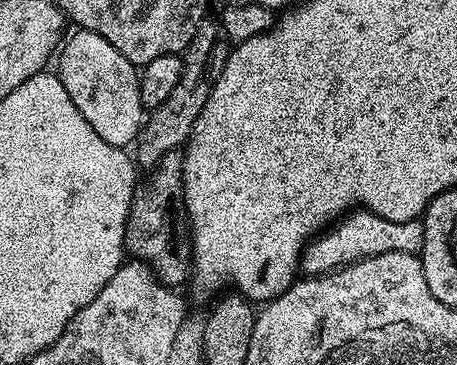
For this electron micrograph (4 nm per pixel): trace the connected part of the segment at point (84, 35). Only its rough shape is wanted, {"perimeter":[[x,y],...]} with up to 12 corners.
{"perimeter":[[96,31],[56,57],[64,91],[104,143],[133,146],[139,70]]}

